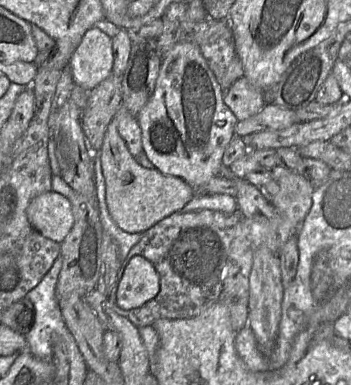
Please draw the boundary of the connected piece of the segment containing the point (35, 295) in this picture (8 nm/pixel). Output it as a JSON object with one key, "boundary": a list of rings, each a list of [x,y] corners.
{"boundary":[[[59,256],[38,285],[25,296],[25,299],[33,304],[35,314],[33,326],[25,336],[28,351],[46,361],[53,361],[52,333],[66,326],[56,296],[56,284],[61,266],[62,259]]]}

